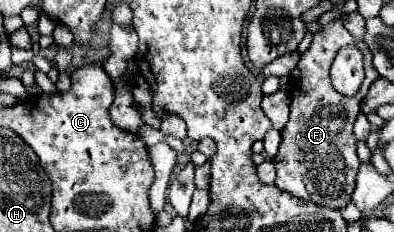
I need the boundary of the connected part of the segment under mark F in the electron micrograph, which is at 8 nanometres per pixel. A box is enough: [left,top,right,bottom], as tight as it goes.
[274,20,378,210]

